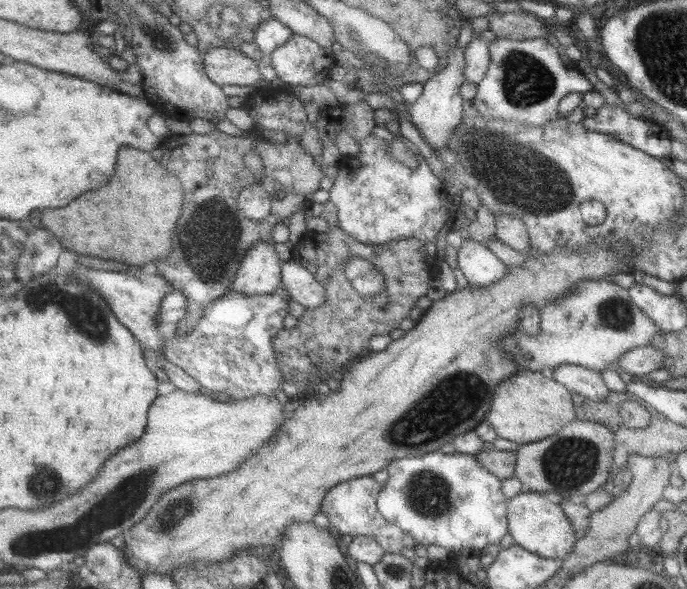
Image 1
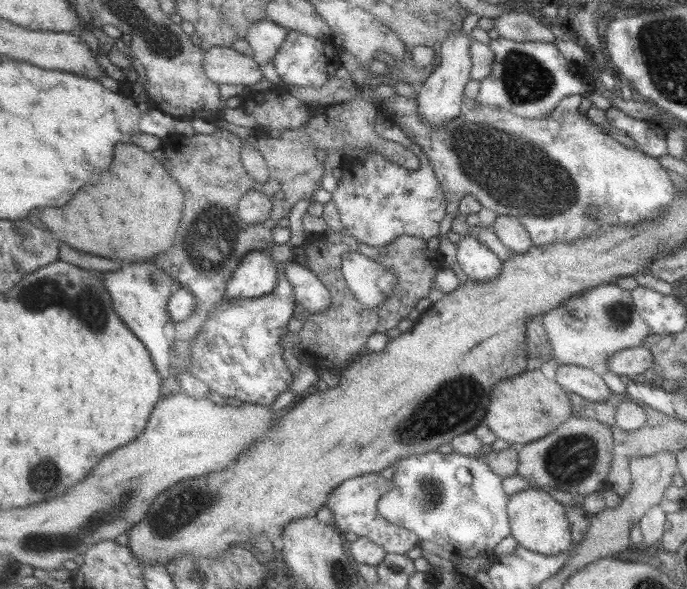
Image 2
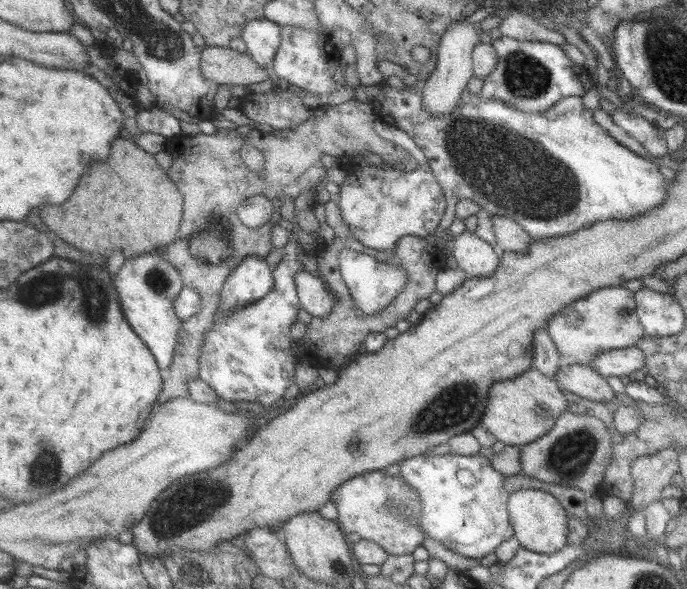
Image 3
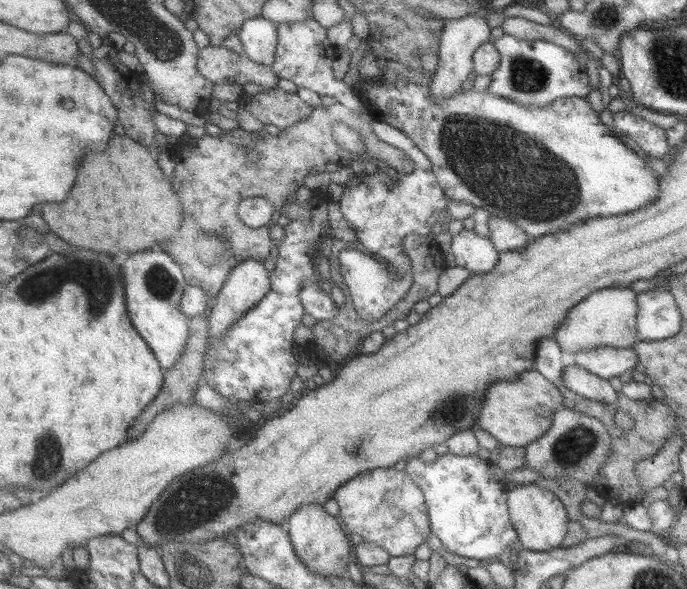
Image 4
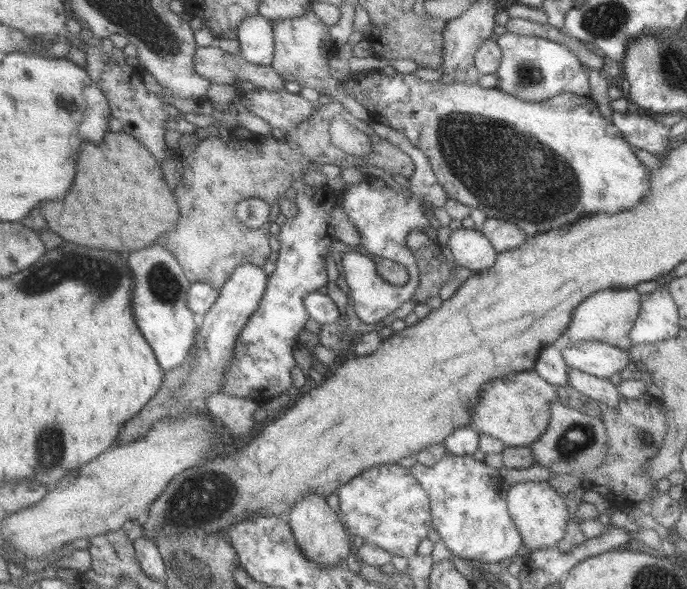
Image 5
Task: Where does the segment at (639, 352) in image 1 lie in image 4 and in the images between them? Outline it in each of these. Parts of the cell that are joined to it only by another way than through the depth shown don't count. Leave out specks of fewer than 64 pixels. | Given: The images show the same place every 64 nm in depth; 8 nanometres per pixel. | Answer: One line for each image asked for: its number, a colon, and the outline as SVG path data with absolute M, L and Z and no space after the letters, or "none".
2: M645 346L625 348L605 362L605 372L611 372L615 376L633 378L645 374L647 370L651 370L651 350Z
3: M631 346L631 348L601 352L587 366L593 368L603 378L619 378L619 376L631 376L637 370L645 370L643 364L645 364L645 356L641 348Z
4: M599 346L599 348L591 348L591 350L581 350L573 356L573 366L579 366L595 376L599 376L601 380L609 380L609 378L619 378L625 372L635 372L637 366L637 352L633 348L627 350L619 350L619 348L607 348L607 346Z

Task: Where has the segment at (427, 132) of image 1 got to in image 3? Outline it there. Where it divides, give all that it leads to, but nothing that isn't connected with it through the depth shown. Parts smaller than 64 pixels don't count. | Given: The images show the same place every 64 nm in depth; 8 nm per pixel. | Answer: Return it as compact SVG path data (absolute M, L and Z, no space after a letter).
M467 20L453 24L451 30L443 36L441 42L441 58L439 58L439 66L433 72L433 76L421 84L423 90L423 100L425 106L435 112L435 114L455 114L461 106L461 92L465 90L467 80L473 76L473 48L479 44L479 34L483 30L479 28L479 24L469 24Z

